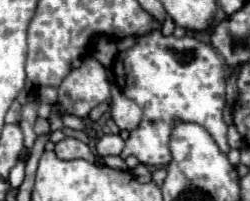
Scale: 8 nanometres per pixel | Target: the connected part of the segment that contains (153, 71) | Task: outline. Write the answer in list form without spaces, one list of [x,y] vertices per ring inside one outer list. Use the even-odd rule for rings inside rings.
[[[153,29],[145,35],[137,35],[135,37],[135,45],[121,51],[113,65],[111,71],[115,75],[115,83],[117,87],[131,99],[135,101],[141,109],[143,109],[143,119],[139,123],[139,127],[135,131],[129,133],[129,139],[125,141],[125,149],[121,151],[121,157],[129,157],[135,155],[143,165],[167,165],[171,159],[171,151],[169,151],[169,133],[171,133],[171,125],[175,119],[181,121],[191,121],[191,123],[199,123],[201,127],[205,127],[211,137],[217,141],[217,145],[221,147],[221,151],[229,153],[229,145],[227,145],[227,125],[223,123],[223,105],[225,105],[225,71],[223,71],[223,63],[221,59],[217,59],[217,53],[205,45],[203,41],[199,41],[193,35],[187,37],[173,37],[173,35],[163,35],[161,29]]]

